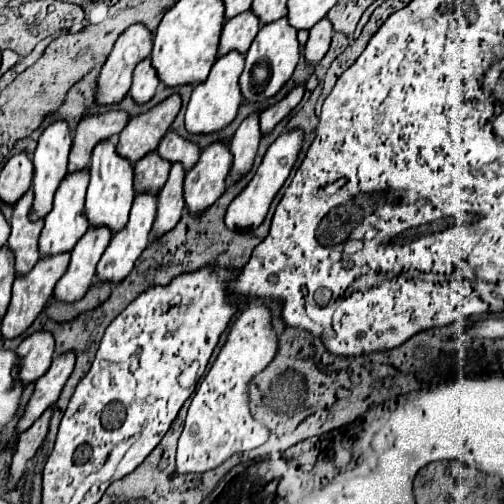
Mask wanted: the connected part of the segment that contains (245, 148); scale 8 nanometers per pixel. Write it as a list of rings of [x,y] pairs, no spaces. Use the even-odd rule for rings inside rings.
[[[259,112],[249,114],[241,126],[237,128],[233,140],[231,140],[231,154],[233,154],[233,166],[231,166],[231,178],[237,180],[239,176],[247,174],[257,146],[261,140],[261,128],[259,128]]]

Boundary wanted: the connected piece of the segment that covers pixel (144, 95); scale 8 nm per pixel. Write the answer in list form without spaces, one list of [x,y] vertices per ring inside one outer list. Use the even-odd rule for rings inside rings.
[[[145,58],[145,60],[143,60],[143,62],[139,62],[139,64],[137,64],[137,68],[135,68],[133,84],[131,84],[129,94],[135,98],[135,102],[143,104],[143,102],[147,102],[147,100],[151,100],[151,98],[153,98],[153,94],[155,94],[155,90],[157,90],[157,86],[159,86],[159,82],[161,82],[161,80],[159,80],[157,70],[153,68],[151,60],[149,60],[149,58]]]

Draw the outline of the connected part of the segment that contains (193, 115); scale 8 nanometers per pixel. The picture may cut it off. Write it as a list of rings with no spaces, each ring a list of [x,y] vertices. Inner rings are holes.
[[[231,50],[213,64],[207,80],[199,82],[193,88],[193,94],[191,94],[187,112],[185,112],[185,126],[191,134],[199,134],[199,132],[207,134],[207,132],[221,130],[235,118],[237,108],[243,100],[241,88],[239,88],[239,76],[243,72],[243,66],[245,66],[245,56],[237,50]]]

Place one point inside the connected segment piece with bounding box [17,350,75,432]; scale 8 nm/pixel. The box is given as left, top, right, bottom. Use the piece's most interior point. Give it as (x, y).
(49, 386)

